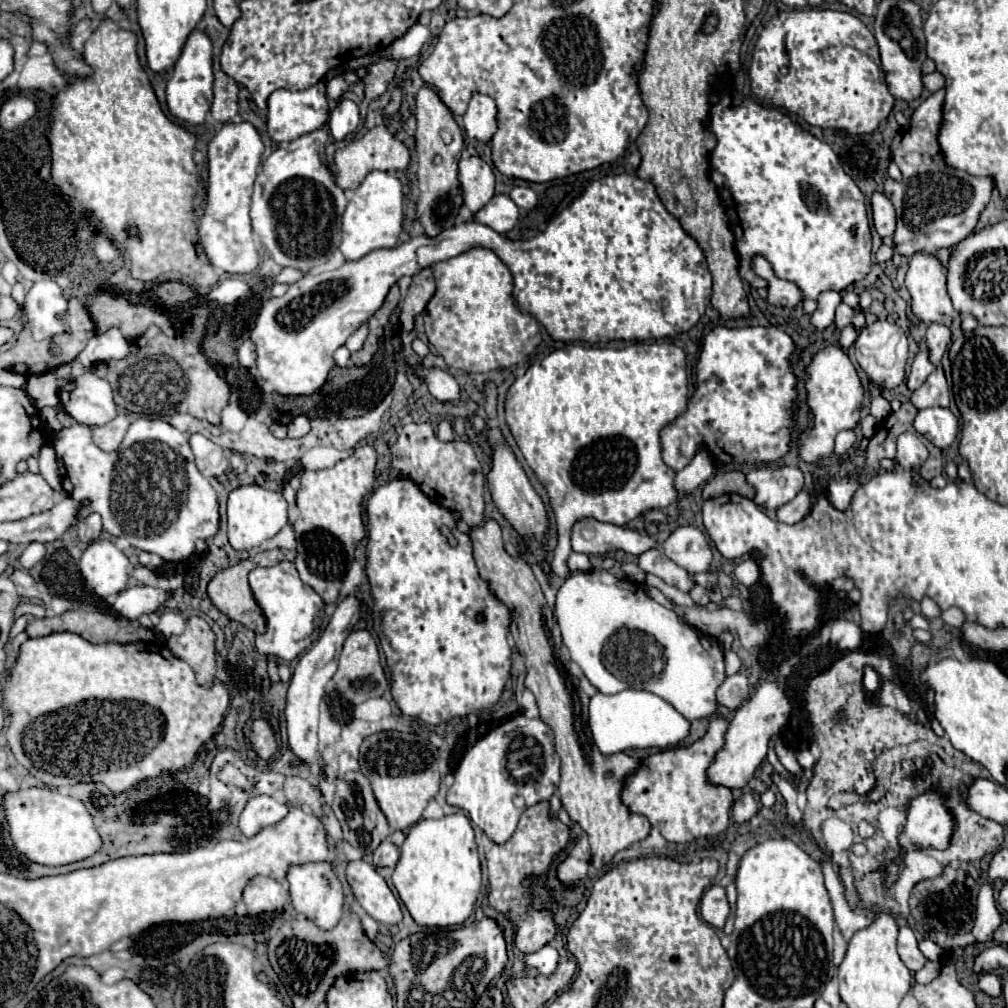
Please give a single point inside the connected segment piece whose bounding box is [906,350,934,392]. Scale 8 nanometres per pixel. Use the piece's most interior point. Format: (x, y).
(921, 367)

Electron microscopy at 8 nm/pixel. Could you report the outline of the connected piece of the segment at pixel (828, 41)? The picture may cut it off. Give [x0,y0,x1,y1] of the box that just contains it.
[750,10,894,134]

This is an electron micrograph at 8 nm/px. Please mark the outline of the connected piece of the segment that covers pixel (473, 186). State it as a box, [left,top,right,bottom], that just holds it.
[458,156,494,212]

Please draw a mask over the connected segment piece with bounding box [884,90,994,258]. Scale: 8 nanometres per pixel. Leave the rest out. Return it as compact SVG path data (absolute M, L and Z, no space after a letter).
M938 90L912 112L910 124L894 140L894 162L902 172L902 180L888 178L884 182L884 194L894 204L898 218L894 246L906 258L916 252L934 254L940 248L952 248L970 236L994 190L992 178L976 178L944 162L938 146L942 104L944 90Z

